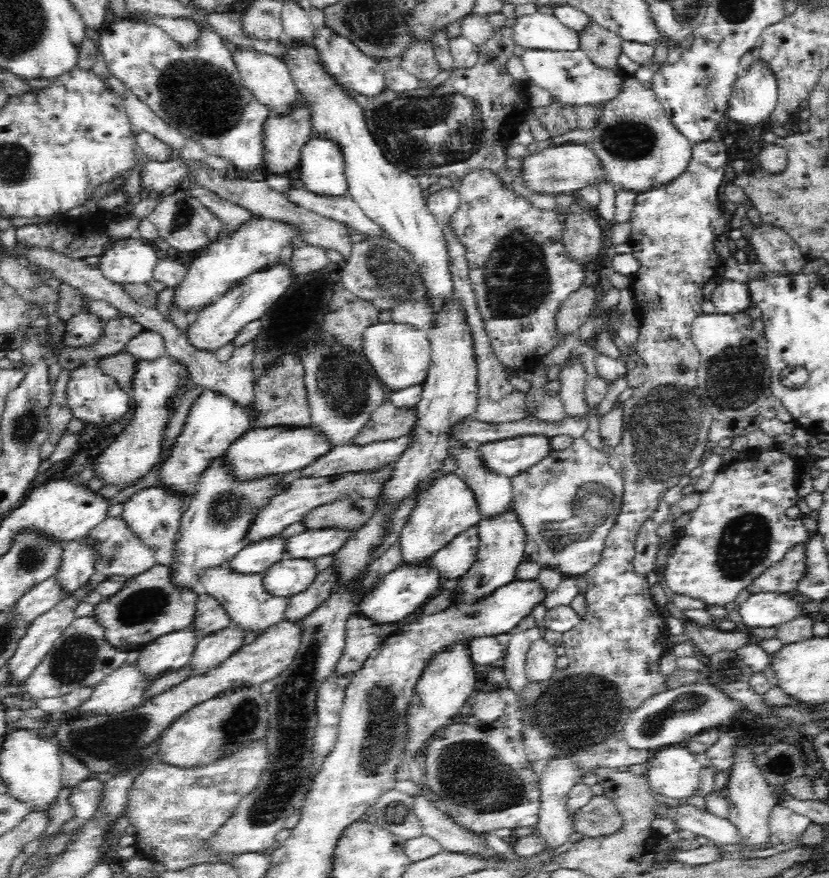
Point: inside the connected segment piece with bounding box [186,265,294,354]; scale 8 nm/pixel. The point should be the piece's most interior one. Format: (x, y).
(216, 326)

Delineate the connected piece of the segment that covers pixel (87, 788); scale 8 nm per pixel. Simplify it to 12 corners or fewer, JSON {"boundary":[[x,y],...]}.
{"boundary":[[86,779],[73,787],[69,803],[80,821],[94,817],[102,783]]}

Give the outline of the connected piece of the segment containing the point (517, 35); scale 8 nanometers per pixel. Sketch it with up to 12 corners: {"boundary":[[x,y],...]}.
{"boundary":[[539,10],[518,16],[514,46],[578,50],[579,36]]}

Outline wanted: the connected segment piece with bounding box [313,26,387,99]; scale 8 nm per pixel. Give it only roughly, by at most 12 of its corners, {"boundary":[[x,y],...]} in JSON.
{"boundary":[[330,27],[313,45],[342,86],[365,99],[387,89],[386,66]]}

